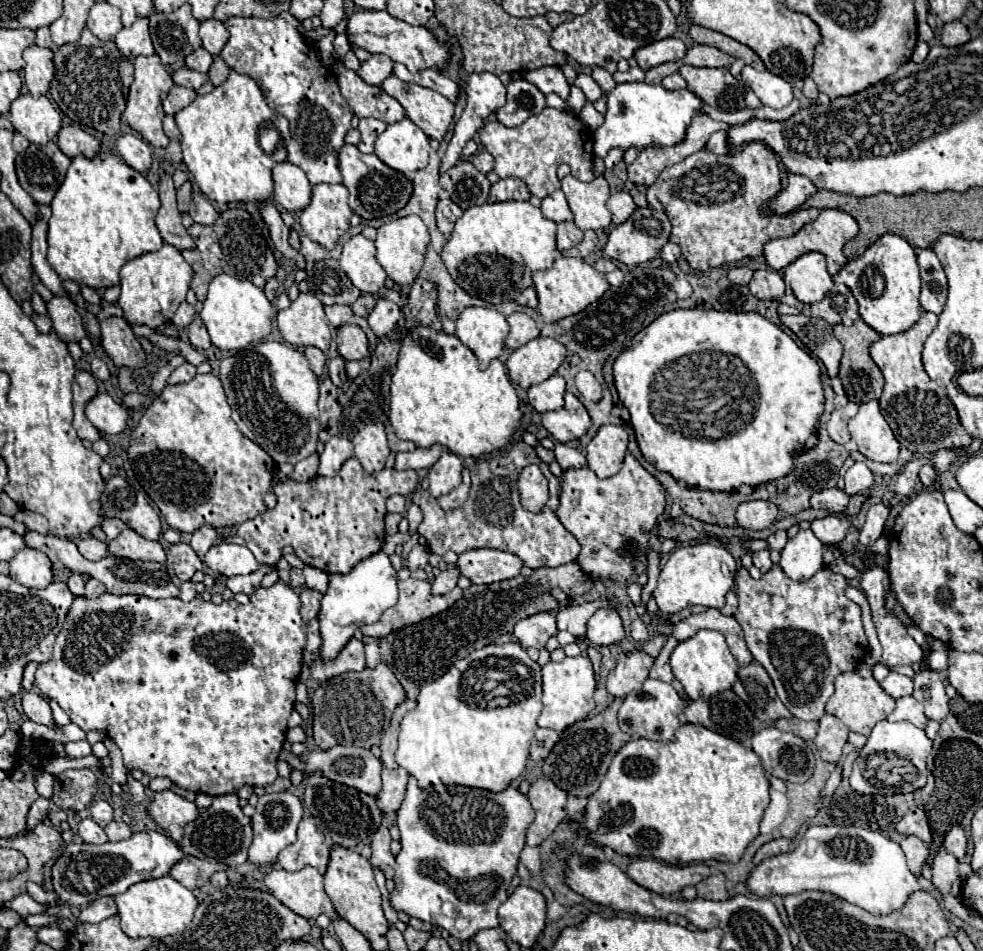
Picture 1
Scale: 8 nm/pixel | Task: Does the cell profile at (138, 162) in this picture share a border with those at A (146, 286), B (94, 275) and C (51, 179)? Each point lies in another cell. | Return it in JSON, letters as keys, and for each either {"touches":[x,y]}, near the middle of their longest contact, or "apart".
{"A":"apart","B":{"touches":[127,163]},"C":"apart"}

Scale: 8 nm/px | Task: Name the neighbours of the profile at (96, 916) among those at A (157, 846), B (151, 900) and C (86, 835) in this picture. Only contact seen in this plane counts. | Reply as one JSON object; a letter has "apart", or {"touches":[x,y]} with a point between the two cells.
{"A":{"touches":[96,900]},"B":{"touches":[115,904]},"C":"apart"}

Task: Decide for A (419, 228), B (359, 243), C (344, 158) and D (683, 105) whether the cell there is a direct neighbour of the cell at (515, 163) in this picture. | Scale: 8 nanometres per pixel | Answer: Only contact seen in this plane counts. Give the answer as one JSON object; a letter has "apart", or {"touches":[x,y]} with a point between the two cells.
{"A":"apart","B":"apart","C":"apart","D":{"touches":[593,142]}}

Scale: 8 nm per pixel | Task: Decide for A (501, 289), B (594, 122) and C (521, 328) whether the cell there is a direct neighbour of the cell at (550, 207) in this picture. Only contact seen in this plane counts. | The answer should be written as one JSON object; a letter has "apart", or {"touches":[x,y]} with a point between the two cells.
{"A":{"touches":[547,217]},"B":"apart","C":"apart"}

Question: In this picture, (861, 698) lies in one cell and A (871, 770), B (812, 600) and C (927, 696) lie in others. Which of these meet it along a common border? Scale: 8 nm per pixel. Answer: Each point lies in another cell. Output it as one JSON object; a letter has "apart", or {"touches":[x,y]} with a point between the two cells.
{"A":{"touches":[875,725]},"B":{"touches":[834,687]},"C":"apart"}

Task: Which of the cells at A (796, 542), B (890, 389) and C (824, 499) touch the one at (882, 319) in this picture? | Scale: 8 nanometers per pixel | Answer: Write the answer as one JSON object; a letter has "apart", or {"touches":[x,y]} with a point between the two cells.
{"A":"apart","B":{"touches":[904,330]},"C":"apart"}

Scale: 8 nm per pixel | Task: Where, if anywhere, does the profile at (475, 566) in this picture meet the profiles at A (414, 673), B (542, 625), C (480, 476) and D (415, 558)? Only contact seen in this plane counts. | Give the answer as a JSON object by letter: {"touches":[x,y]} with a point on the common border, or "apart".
{"A":{"touches":[495,582]},"B":"apart","C":{"touches":[496,548]},"D":"apart"}

